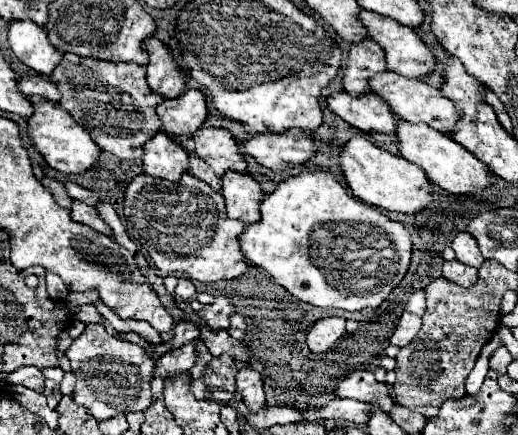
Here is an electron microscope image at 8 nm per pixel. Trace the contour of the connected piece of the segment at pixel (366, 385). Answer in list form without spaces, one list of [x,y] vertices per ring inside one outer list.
[[[354,371],[344,381],[336,385],[338,397],[350,397],[364,403],[376,403],[384,407],[384,411],[390,411],[396,403],[392,399],[392,387],[388,383],[380,383],[374,379],[374,373],[370,371]]]

